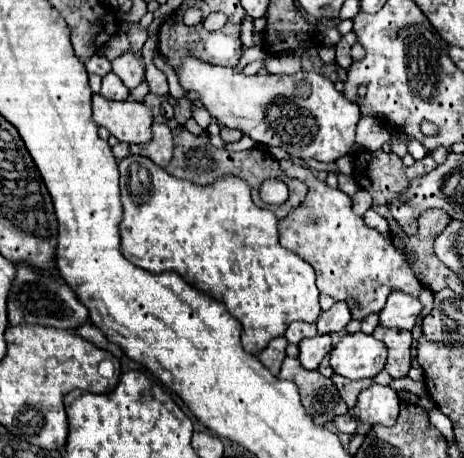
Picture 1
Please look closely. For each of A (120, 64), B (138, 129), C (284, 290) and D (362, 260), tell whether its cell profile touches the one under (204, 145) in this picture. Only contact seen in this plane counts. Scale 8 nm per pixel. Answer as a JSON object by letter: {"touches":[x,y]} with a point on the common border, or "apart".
{"A":"apart","B":"apart","C":{"touches":[222,176]},"D":{"touches":[297,179]}}

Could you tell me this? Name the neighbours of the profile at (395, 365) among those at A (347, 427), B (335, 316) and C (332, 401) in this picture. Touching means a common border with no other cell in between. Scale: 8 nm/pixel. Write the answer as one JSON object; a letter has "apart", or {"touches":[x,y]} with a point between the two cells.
{"A":"apart","B":"apart","C":"apart"}

